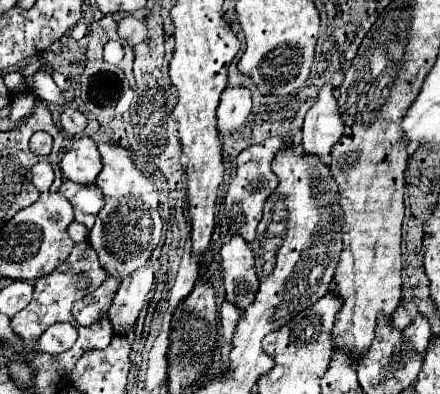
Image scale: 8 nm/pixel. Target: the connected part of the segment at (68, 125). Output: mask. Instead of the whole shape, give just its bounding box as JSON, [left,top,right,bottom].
[61,106,85,135]

